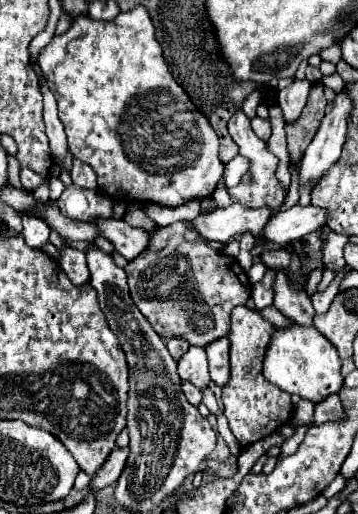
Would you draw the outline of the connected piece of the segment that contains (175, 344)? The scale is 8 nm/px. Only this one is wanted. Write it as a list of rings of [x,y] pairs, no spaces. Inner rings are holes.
[[[172,337],[172,339],[166,341],[166,349],[170,351],[170,355],[172,355],[176,361],[186,353],[188,347],[190,347],[190,345],[188,345],[188,341],[184,341],[184,339],[176,339],[176,337]]]

